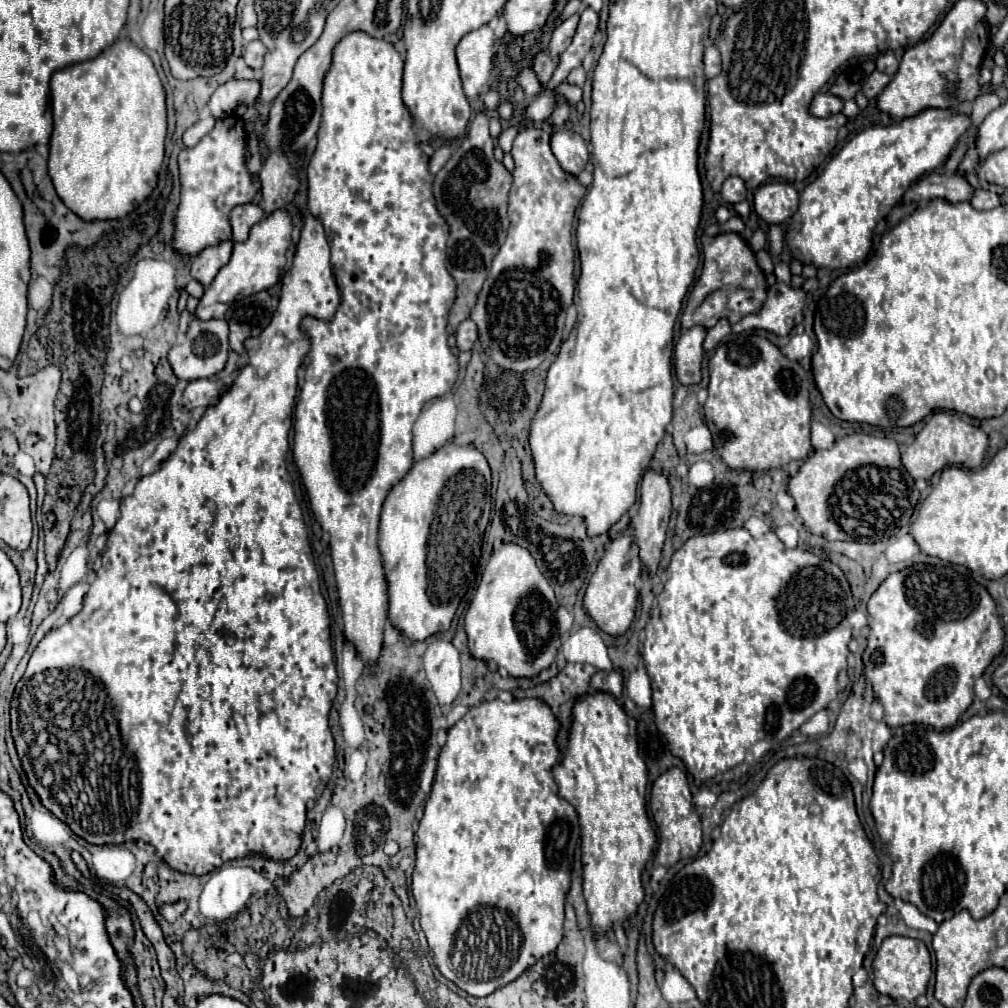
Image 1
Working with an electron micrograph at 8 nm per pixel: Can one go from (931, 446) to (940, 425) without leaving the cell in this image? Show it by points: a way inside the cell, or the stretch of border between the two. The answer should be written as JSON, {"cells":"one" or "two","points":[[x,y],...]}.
{"cells":"one","points":[[933,436]]}

